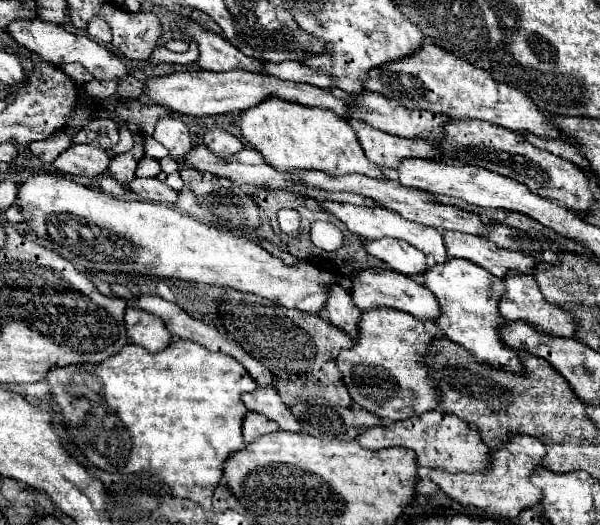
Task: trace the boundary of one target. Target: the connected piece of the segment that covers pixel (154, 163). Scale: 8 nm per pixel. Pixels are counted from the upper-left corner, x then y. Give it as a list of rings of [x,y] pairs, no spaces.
[[[143,156],[143,158],[139,160],[139,164],[137,164],[135,176],[143,176],[143,178],[155,178],[159,172],[161,172],[159,160],[157,160],[157,158],[151,158],[151,156]]]

